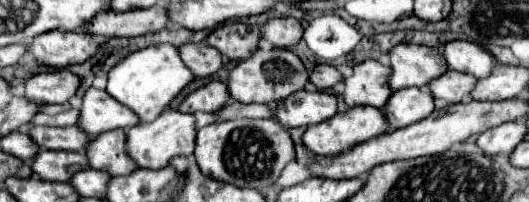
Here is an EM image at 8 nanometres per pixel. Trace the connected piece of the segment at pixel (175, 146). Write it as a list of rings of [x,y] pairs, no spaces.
[[[165,109],[155,121],[139,123],[127,131],[127,155],[145,169],[163,169],[171,157],[193,155],[195,149],[195,117],[177,109]]]

